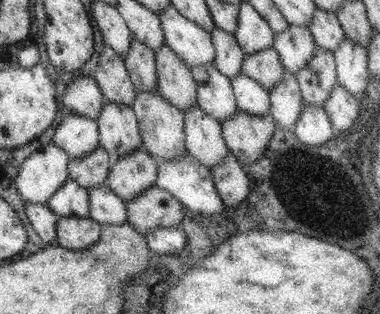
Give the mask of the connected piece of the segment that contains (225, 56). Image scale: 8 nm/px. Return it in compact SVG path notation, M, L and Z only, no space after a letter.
M216 27L212 31L211 38L216 50L216 58L213 63L222 74L232 80L232 77L236 77L238 73L242 72L246 55L237 43L236 37L230 32Z

